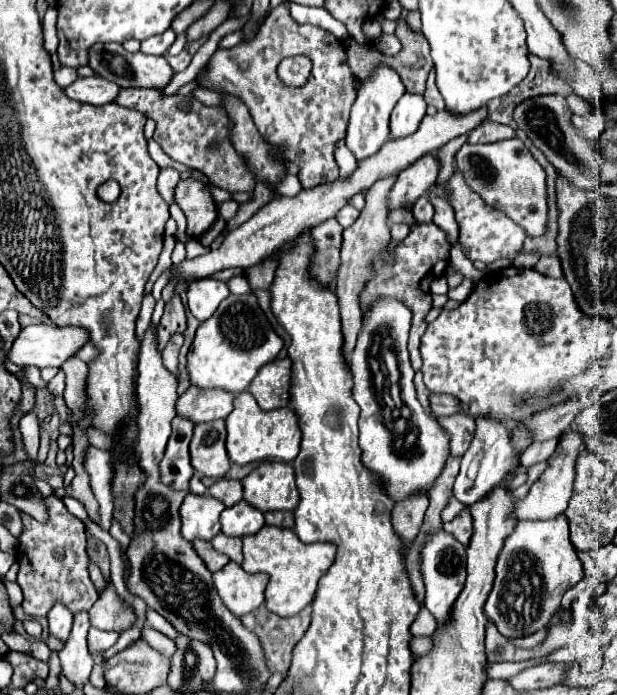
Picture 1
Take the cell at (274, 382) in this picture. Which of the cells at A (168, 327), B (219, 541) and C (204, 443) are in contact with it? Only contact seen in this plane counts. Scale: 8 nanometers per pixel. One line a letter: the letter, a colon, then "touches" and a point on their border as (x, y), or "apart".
A: apart
B: apart
C: apart

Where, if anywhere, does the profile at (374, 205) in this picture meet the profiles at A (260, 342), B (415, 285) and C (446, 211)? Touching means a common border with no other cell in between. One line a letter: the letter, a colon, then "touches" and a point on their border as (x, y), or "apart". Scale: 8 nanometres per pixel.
A: apart
B: touches (368, 281)
C: apart

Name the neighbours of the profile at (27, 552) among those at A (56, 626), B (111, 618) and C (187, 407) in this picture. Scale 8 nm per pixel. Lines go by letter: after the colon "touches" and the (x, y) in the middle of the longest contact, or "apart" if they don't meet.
A: touches (64, 605)
B: touches (95, 601)
C: apart

